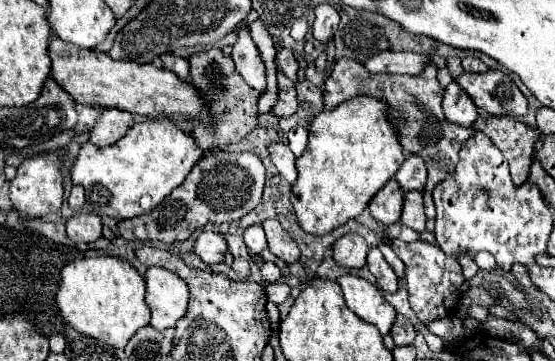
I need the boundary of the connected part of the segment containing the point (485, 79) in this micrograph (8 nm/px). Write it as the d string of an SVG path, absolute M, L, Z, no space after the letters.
M487 70L483 74L463 72L457 84L471 96L477 108L493 116L525 116L527 98L517 84L501 70Z

